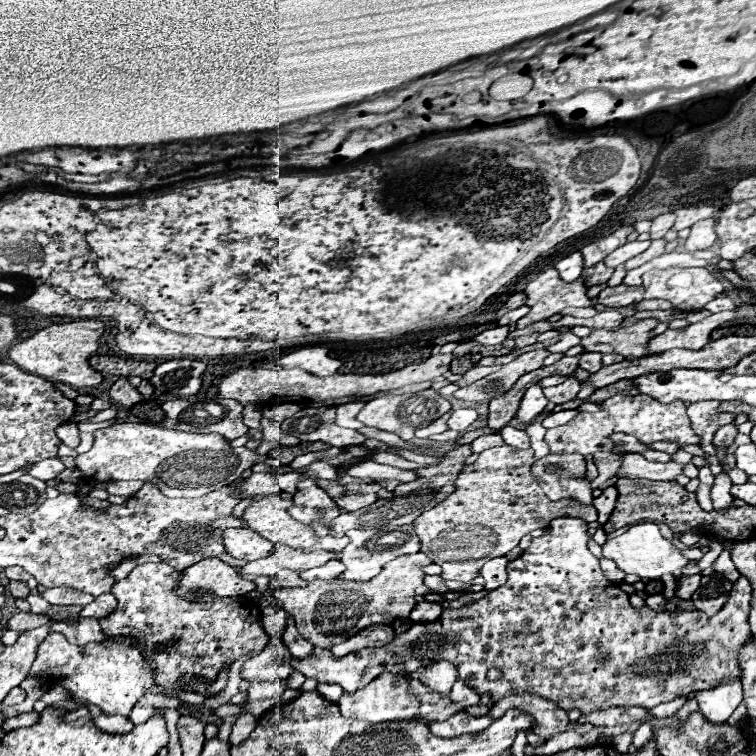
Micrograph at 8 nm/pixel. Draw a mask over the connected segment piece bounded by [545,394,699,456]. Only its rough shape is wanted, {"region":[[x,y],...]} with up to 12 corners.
{"region":[[611,396],[545,434],[553,454],[611,452],[609,434],[699,444],[683,402]]}

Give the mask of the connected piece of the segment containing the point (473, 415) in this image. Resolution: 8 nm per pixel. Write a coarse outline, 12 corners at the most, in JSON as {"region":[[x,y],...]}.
{"region":[[473,408],[453,410],[447,426],[465,432],[477,420]]}

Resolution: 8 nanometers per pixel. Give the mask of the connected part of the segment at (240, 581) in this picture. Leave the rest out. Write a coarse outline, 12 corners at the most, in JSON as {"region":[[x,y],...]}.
{"region":[[207,558],[183,572],[177,594],[193,590],[243,596],[255,582],[233,566]]}

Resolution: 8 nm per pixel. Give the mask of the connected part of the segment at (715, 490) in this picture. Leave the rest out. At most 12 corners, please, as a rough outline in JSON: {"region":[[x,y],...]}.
{"region":[[725,472],[715,477],[711,500],[715,510],[725,510],[733,498],[733,483]]}

